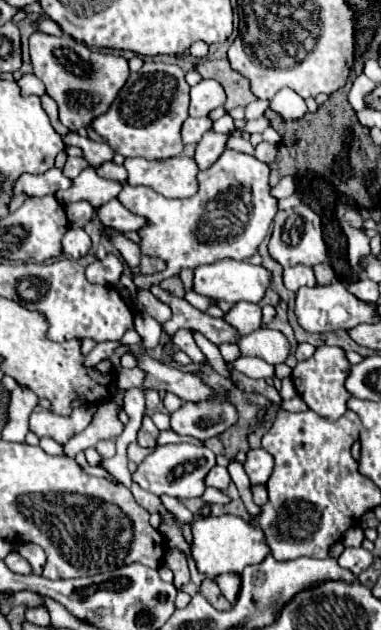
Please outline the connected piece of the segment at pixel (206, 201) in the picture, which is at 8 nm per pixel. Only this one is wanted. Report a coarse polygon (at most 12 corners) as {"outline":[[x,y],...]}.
{"outline":[[225,149],[199,191],[125,185],[137,245],[181,269],[249,259],[277,213],[269,165]]}

